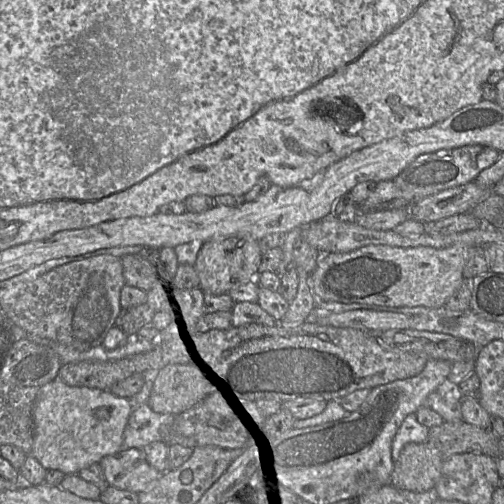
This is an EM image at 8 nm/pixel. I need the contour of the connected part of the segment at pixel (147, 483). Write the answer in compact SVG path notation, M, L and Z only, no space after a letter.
M129 449L101 459L106 486L134 493L149 489L161 475L142 457L140 450Z

